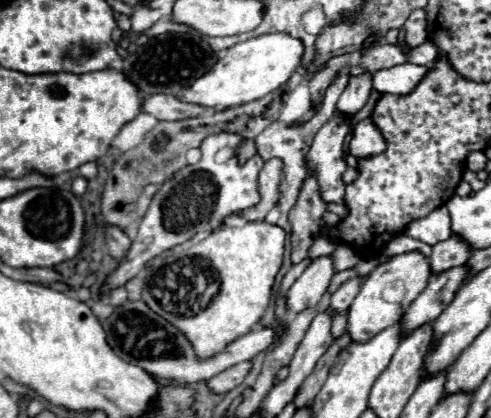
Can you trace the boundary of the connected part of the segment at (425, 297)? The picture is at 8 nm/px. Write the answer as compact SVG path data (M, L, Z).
M468 264L436 274L428 282L426 290L404 312L404 320L408 320L408 328L404 328L404 334L412 332L422 324L434 322L440 316L440 312L454 300L454 294L468 280L468 276L470 276Z

